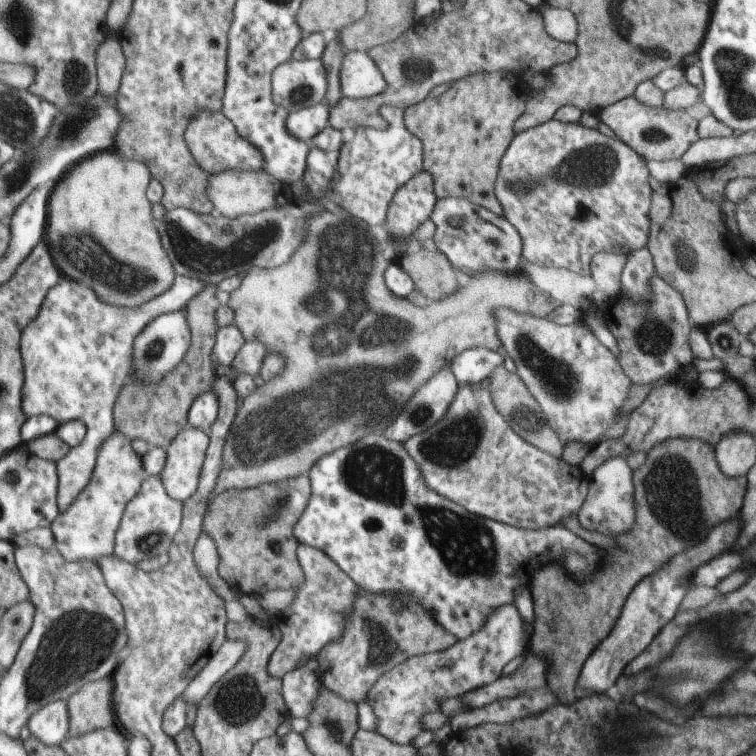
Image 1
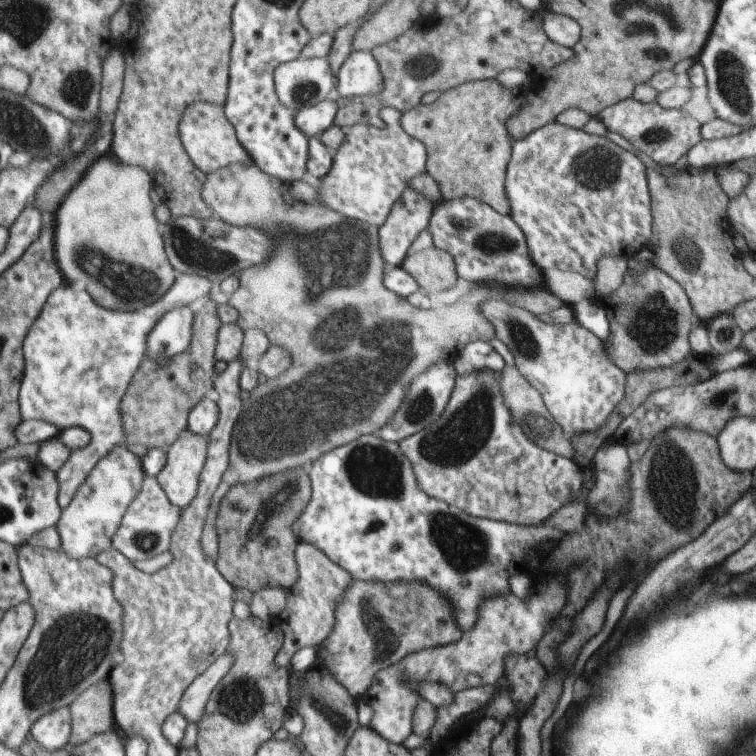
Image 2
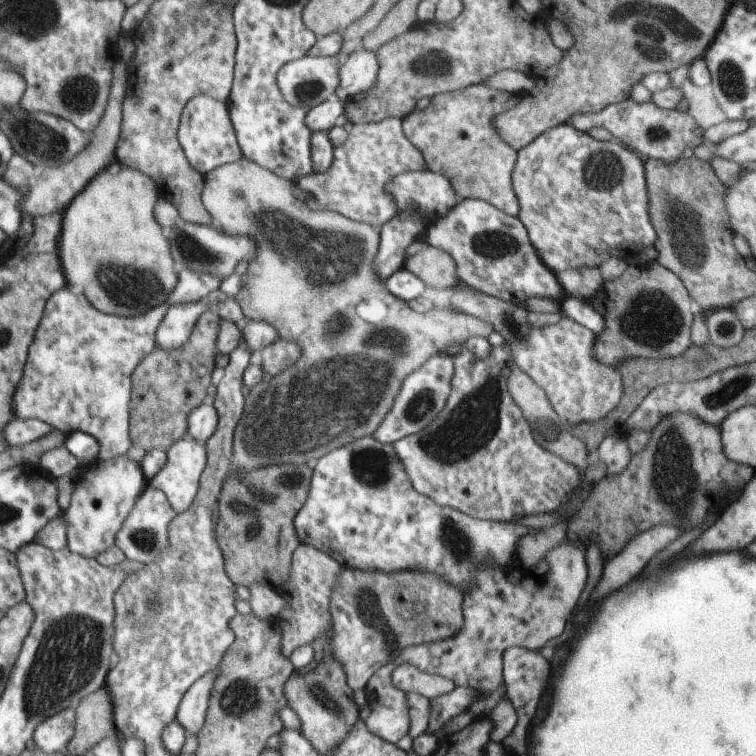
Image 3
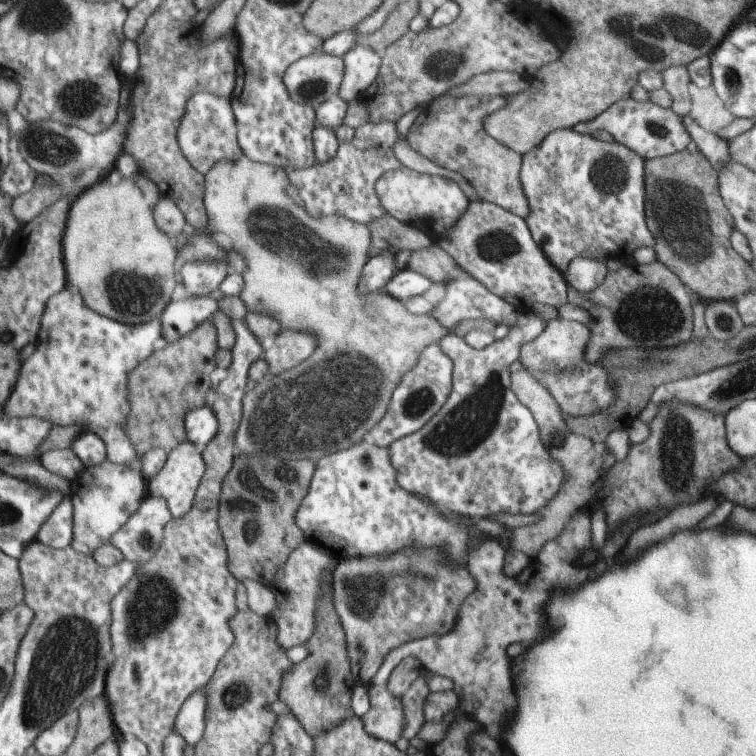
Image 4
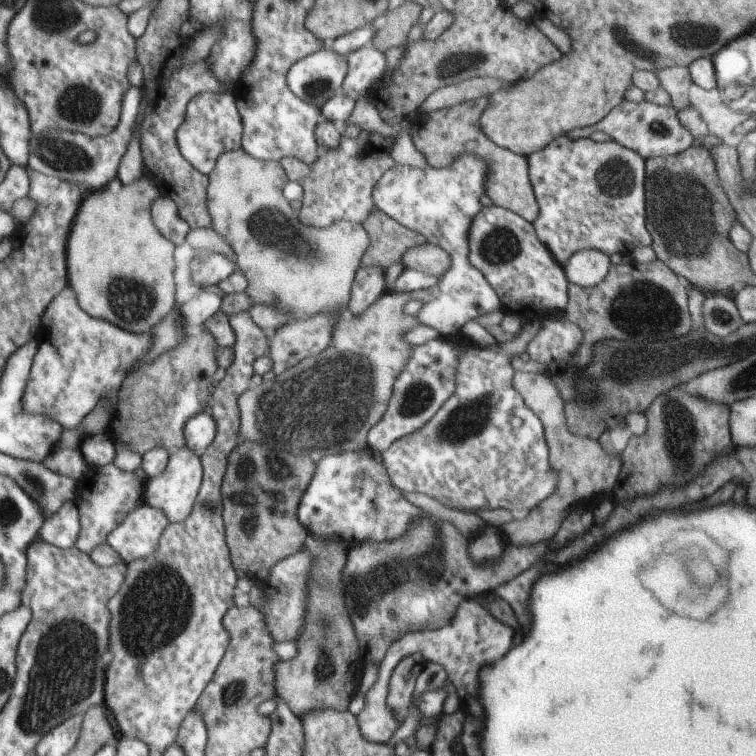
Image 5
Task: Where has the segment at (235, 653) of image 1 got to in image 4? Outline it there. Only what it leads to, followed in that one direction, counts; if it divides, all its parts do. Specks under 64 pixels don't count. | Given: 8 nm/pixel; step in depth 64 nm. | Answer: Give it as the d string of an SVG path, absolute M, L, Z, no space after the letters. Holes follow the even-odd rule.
M201 688L201 692L197 692L183 706L183 712L179 714L179 722L177 722L177 734L181 734L187 740L187 746L191 746L193 750L203 740L203 734L207 728L205 712L207 712L207 698Z

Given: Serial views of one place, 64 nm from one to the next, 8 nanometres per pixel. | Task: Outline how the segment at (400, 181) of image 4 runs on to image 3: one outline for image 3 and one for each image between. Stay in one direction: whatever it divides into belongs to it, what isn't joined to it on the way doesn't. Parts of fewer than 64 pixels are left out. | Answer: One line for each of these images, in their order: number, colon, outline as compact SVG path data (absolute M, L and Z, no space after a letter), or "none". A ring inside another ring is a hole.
3: M403 172L389 180L385 184L385 194L395 202L397 214L417 214L417 218L423 222L423 230L427 232L433 224L439 224L443 216L447 216L457 204L463 202L463 198L455 192L451 182L435 172Z

